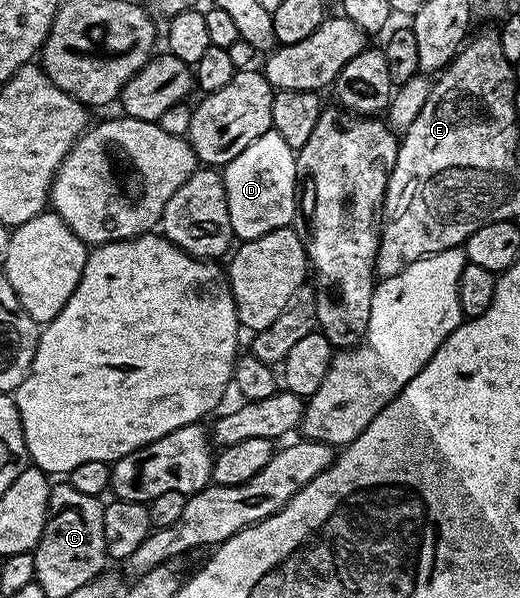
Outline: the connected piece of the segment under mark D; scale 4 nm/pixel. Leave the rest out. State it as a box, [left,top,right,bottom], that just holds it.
[222,129,301,242]

